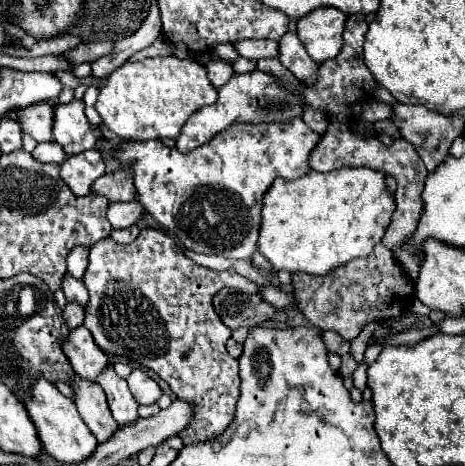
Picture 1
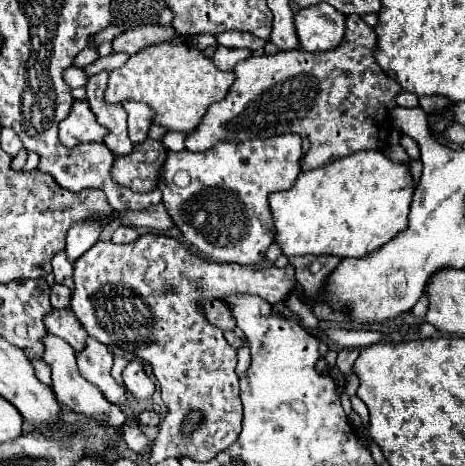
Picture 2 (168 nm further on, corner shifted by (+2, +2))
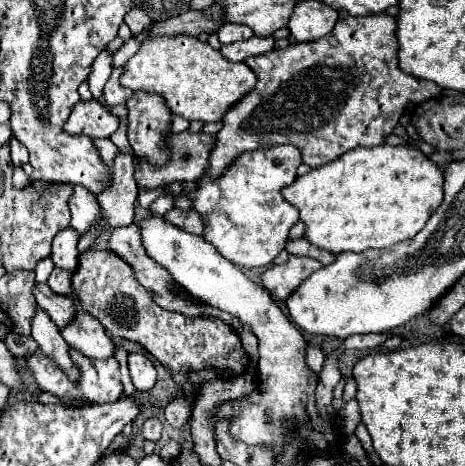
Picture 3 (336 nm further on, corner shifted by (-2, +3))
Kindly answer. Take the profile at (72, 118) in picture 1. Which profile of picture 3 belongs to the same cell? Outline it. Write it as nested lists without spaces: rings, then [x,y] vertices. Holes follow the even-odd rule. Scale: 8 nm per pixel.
[[[80,100],[64,124],[66,134],[78,136],[84,134],[88,138],[110,138],[112,132],[116,132],[120,120],[108,112],[104,106],[98,104],[98,100]]]

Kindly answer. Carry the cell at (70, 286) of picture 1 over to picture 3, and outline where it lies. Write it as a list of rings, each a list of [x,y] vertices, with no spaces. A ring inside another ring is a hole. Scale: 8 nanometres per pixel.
[[[66,228],[64,232],[60,232],[60,236],[56,236],[54,244],[52,244],[52,262],[56,268],[74,272],[76,270],[76,260],[78,260],[78,238],[76,232],[72,232],[72,228]]]

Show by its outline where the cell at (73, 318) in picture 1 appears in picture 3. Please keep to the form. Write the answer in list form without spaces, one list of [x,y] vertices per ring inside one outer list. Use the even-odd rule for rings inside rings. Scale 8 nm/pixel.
[[[54,268],[48,278],[48,286],[52,288],[52,292],[56,292],[60,296],[72,296],[70,276],[72,276],[70,272],[60,272],[60,268]]]

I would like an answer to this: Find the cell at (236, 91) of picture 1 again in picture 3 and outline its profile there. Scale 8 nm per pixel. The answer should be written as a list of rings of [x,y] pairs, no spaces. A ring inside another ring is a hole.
[[[340,12],[340,18],[332,34],[316,42],[294,42],[284,50],[272,50],[268,54],[252,56],[244,60],[256,74],[258,82],[240,102],[236,102],[222,118],[218,140],[210,150],[212,176],[224,172],[224,168],[246,150],[268,148],[276,144],[294,144],[302,150],[302,160],[310,168],[318,168],[342,156],[346,150],[356,146],[378,146],[384,144],[386,136],[392,134],[394,126],[404,114],[408,102],[424,102],[440,96],[442,88],[426,80],[416,80],[398,70],[396,64],[396,22],[392,16],[348,16]]]

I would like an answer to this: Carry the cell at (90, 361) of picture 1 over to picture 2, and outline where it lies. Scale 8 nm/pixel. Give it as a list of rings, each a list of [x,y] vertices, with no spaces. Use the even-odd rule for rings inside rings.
[[[52,309],[52,313],[44,315],[44,325],[48,333],[54,333],[70,343],[76,353],[86,347],[88,333],[84,333],[84,327],[76,321],[72,309]]]

